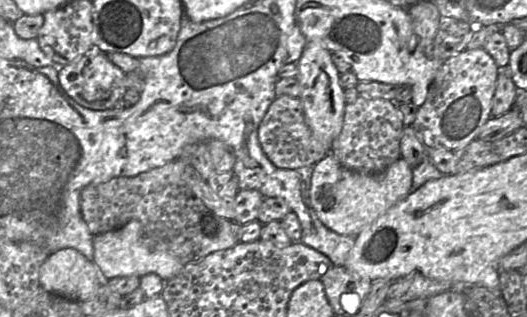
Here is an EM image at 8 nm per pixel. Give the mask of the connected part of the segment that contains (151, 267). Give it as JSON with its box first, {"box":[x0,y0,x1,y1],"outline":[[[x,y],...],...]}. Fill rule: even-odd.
{"box":[92,220,183,283],"outline":[[[136,220],[128,222],[119,229],[93,236],[93,248],[92,262],[97,266],[105,283],[117,277],[132,275],[142,277],[149,273],[157,274],[166,282],[176,276],[183,267],[174,256],[149,244],[140,223]]]}

